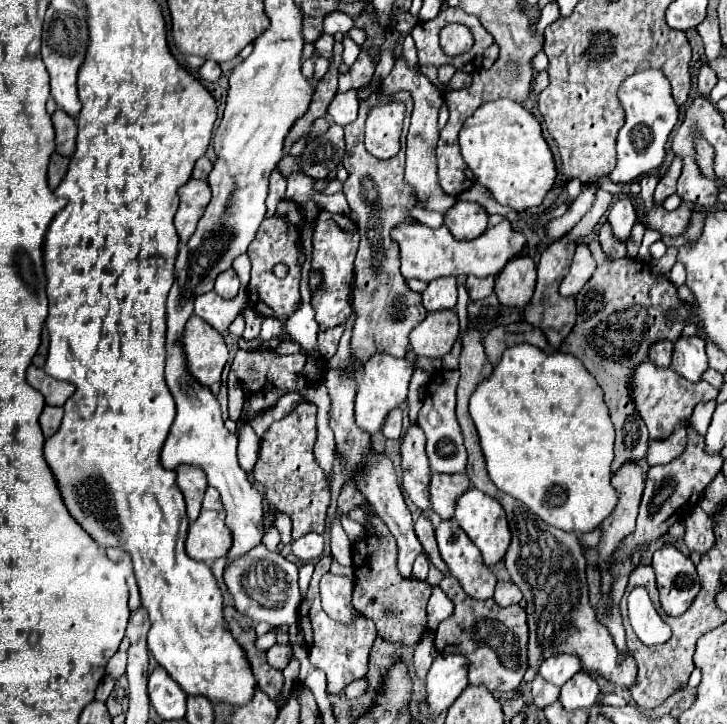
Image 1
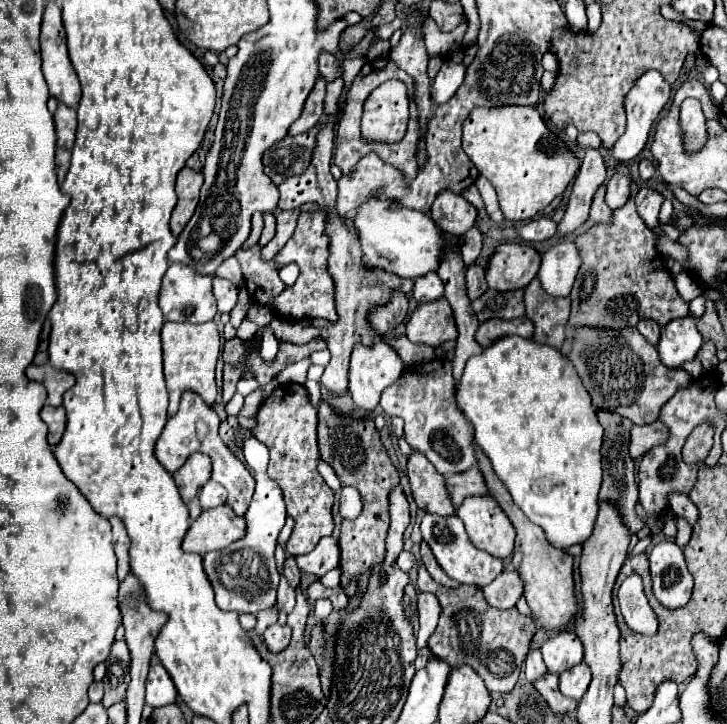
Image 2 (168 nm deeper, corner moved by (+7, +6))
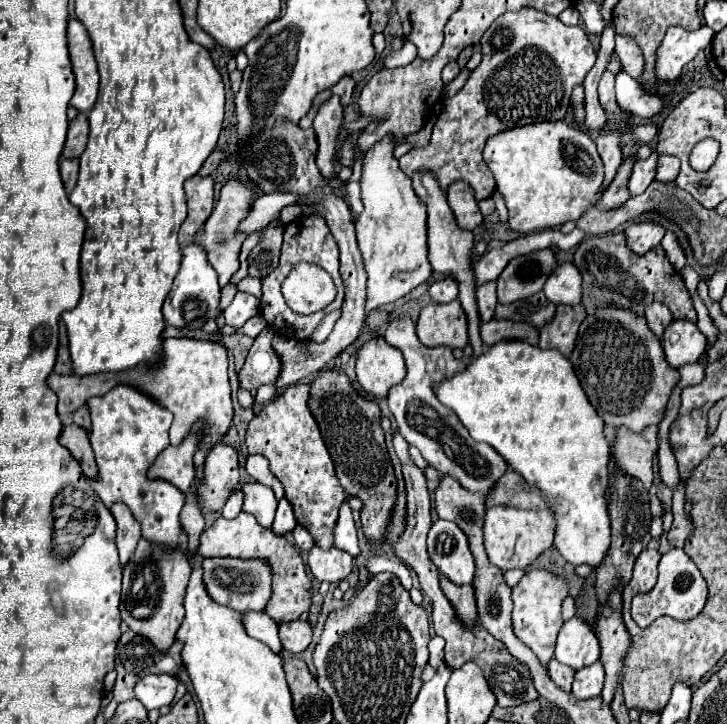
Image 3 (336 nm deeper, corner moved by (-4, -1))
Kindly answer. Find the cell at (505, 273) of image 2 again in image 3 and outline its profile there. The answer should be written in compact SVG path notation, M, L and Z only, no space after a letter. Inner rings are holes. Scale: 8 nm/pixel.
M551 248L513 258L497 278L499 302L509 304L537 294L555 268L557 262Z

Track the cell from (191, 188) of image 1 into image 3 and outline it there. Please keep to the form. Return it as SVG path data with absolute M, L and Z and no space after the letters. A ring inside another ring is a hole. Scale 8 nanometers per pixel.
M193 176L185 182L187 194L187 220L181 224L179 230L179 244L187 246L193 242L195 232L205 224L207 216L213 210L213 178Z

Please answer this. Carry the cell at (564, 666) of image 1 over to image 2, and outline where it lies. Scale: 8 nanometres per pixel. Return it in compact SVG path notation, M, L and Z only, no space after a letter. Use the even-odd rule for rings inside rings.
M564 629L542 643L542 655L550 673L562 673L582 661L584 647L572 629Z

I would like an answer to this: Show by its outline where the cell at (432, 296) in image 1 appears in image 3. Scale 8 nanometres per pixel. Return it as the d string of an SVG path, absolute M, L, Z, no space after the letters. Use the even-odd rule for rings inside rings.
M443 278L443 280L437 280L429 286L429 296L437 304L453 302L457 298L457 292L459 292L457 282L453 278Z

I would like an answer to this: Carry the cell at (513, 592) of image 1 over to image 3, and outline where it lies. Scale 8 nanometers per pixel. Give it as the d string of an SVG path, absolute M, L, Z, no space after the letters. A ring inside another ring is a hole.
M531 570L527 572L519 584L513 586L513 630L521 642L525 642L541 664L549 664L555 650L555 638L563 626L561 618L561 602L567 596L567 582L561 576L555 576L547 570Z

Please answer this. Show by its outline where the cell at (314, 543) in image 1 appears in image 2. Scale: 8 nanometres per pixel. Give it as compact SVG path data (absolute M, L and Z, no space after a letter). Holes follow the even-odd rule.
M327 536L314 547L314 551L306 555L298 555L296 563L300 571L312 573L316 577L322 577L328 571L336 569L340 562L340 549L338 541L332 536Z

